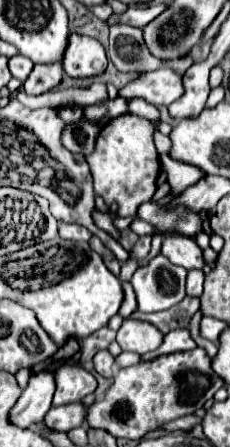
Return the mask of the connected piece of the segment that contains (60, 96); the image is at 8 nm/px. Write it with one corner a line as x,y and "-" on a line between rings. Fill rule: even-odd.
94,82
86,88
66,88
66,90
50,90
40,96
30,96
24,90
16,92
16,98
26,108
48,108
48,106
92,106
106,100
106,84

